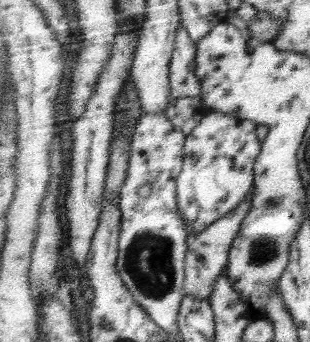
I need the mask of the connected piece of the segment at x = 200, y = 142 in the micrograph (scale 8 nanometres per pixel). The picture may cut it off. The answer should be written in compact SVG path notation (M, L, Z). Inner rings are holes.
M209 111L194 129L193 134L187 137L184 146L184 168L178 176L178 210L182 212L186 220L187 229L191 233L191 239L195 237L192 232L205 231L217 220L228 216L228 213L238 208L247 199L247 196L255 188L255 166L263 154L263 142L258 138L257 122L246 120L239 116L232 116L227 112Z

